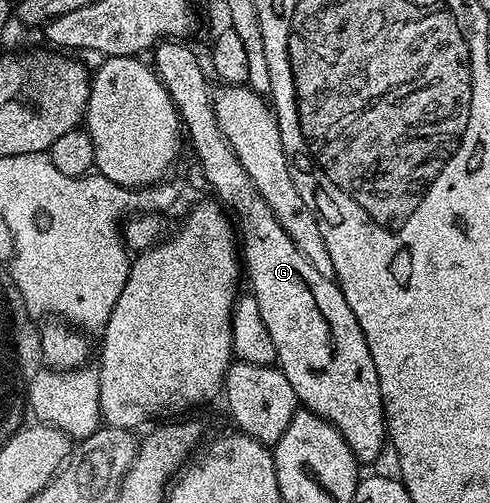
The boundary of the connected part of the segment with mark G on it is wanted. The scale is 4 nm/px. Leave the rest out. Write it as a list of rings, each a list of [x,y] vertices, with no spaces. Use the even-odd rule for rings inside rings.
[[[162,40],[151,53],[150,60],[156,69],[170,98],[176,103],[180,113],[183,131],[192,139],[192,148],[196,151],[195,163],[200,164],[206,172],[206,182],[211,195],[225,209],[230,210],[238,225],[238,240],[242,245],[242,268],[252,279],[250,295],[258,302],[258,310],[266,321],[266,330],[270,330],[270,338],[274,338],[276,347],[276,364],[286,374],[290,386],[294,386],[297,401],[307,411],[318,414],[326,422],[330,422],[346,438],[346,446],[355,454],[361,465],[372,464],[386,448],[386,425],[384,422],[384,399],[378,386],[378,370],[374,370],[374,358],[370,354],[370,346],[350,310],[346,306],[346,298],[340,292],[340,285],[335,279],[323,276],[317,265],[311,264],[294,246],[290,234],[282,230],[278,218],[274,218],[274,210],[266,204],[266,198],[254,186],[250,174],[243,169],[242,162],[235,156],[219,128],[218,118],[212,106],[213,89],[208,89],[208,80],[204,77],[204,68],[196,57],[194,49],[188,42],[178,40]]]

